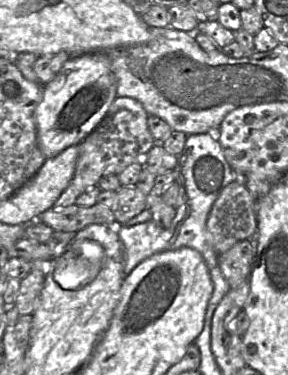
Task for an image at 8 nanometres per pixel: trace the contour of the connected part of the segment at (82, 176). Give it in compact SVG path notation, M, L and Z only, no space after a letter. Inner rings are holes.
M116 97L100 124L80 144L75 172L67 188L54 203L55 208L74 205L76 199L107 175L119 175L128 165L142 158L154 147L148 128L148 113L131 97Z

